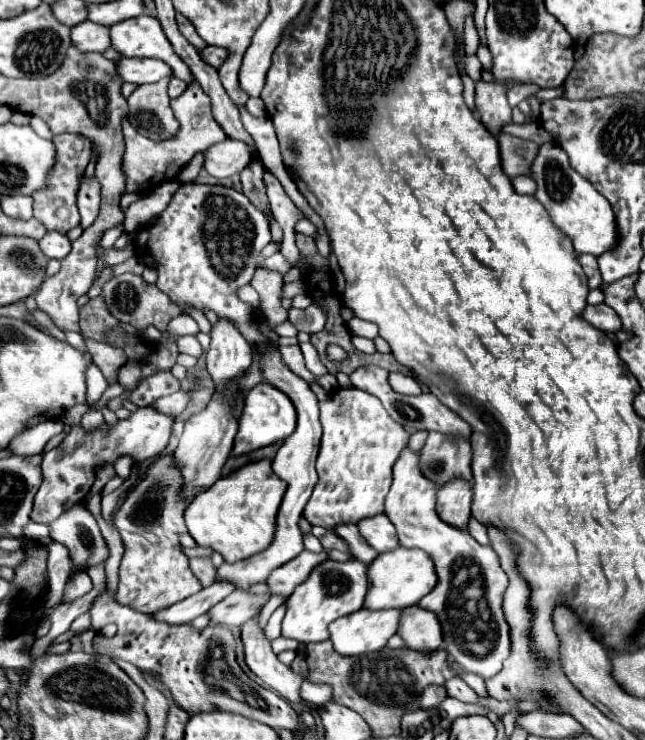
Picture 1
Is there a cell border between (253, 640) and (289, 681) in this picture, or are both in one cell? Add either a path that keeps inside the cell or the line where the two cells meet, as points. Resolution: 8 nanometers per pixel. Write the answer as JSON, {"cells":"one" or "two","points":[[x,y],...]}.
{"cells":"one","points":[[278,678]]}

